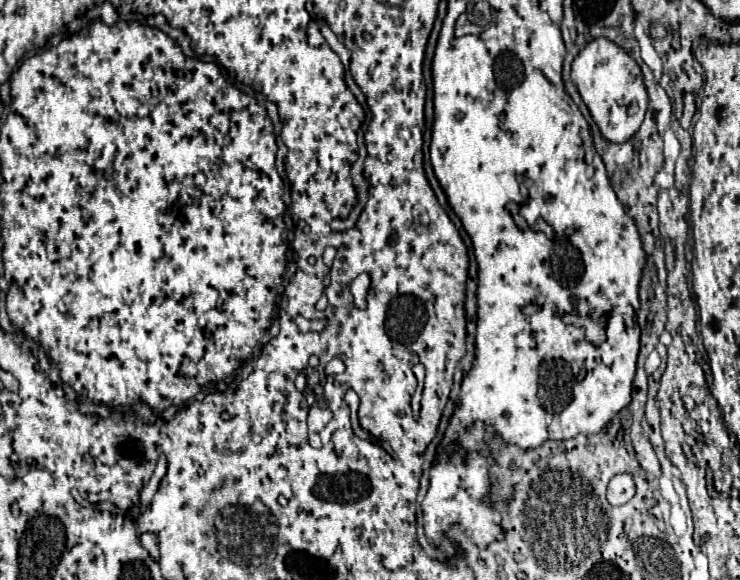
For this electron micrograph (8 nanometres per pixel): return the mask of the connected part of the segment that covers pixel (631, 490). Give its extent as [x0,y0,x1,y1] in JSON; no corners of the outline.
[607,474,635,506]

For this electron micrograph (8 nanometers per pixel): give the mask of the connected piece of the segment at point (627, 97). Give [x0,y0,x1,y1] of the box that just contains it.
[571,38,649,144]

